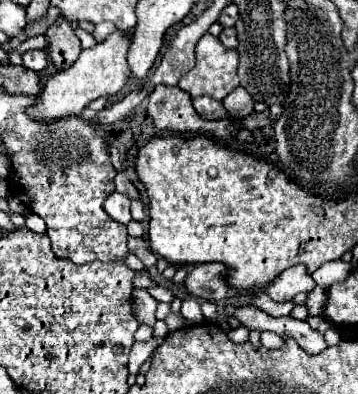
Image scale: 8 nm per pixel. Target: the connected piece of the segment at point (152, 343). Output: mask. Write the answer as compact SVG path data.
M152 337L152 339L146 341L146 343L134 343L134 347L132 347L132 351L130 351L130 361L128 361L128 369L130 369L132 375L138 373L138 367L154 353L156 347L158 347L156 337Z

